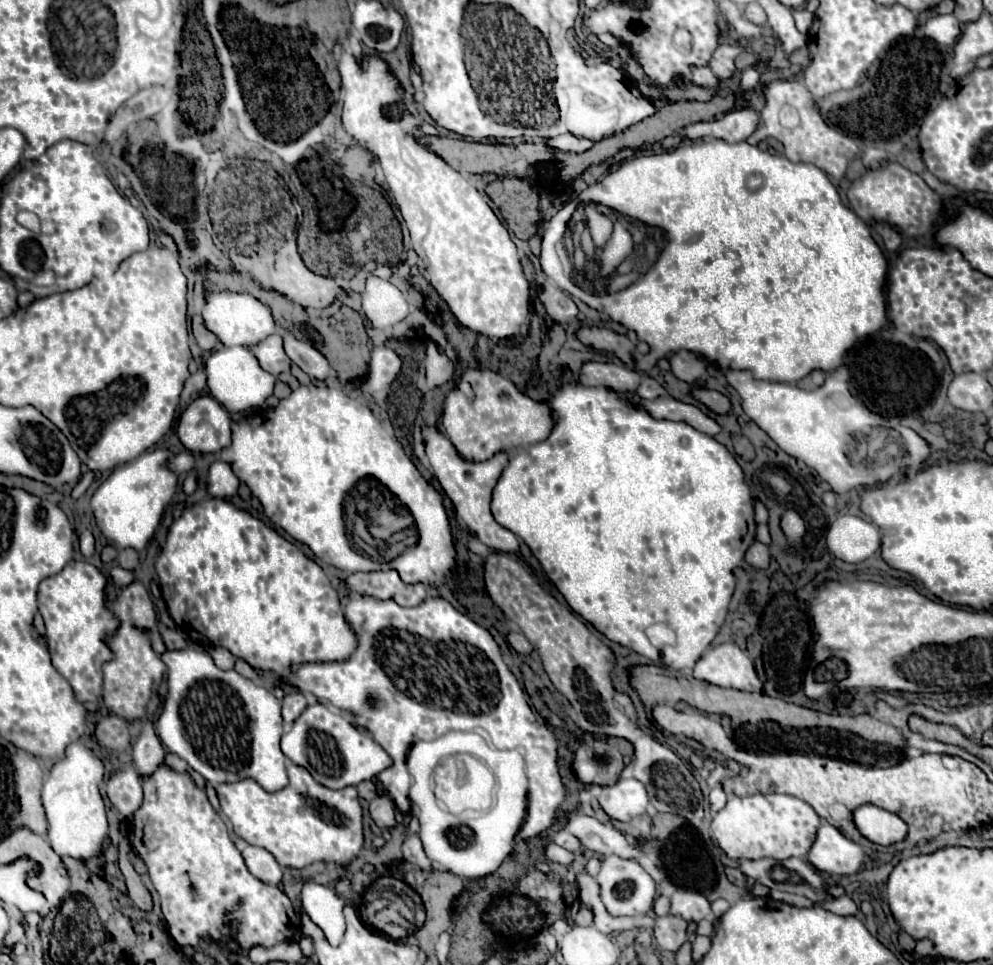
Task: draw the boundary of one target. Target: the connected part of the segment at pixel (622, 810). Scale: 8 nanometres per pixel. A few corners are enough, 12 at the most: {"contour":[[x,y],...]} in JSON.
{"contour":[[619,779],[599,795],[603,811],[629,823],[647,809],[637,779]]}

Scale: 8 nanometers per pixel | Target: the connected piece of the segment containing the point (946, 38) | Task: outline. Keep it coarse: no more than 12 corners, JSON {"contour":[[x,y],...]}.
{"contour":[[935,15],[925,35],[941,45],[953,45],[961,25],[953,15]]}

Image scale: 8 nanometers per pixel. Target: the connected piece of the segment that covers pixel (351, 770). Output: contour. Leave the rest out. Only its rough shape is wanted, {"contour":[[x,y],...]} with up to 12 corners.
{"contour":[[309,705],[281,739],[329,789],[393,763],[351,715]]}

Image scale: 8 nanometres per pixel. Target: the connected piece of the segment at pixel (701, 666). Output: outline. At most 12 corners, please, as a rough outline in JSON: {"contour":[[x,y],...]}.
{"contour":[[735,643],[711,647],[693,677],[717,687],[763,689],[751,657]]}

